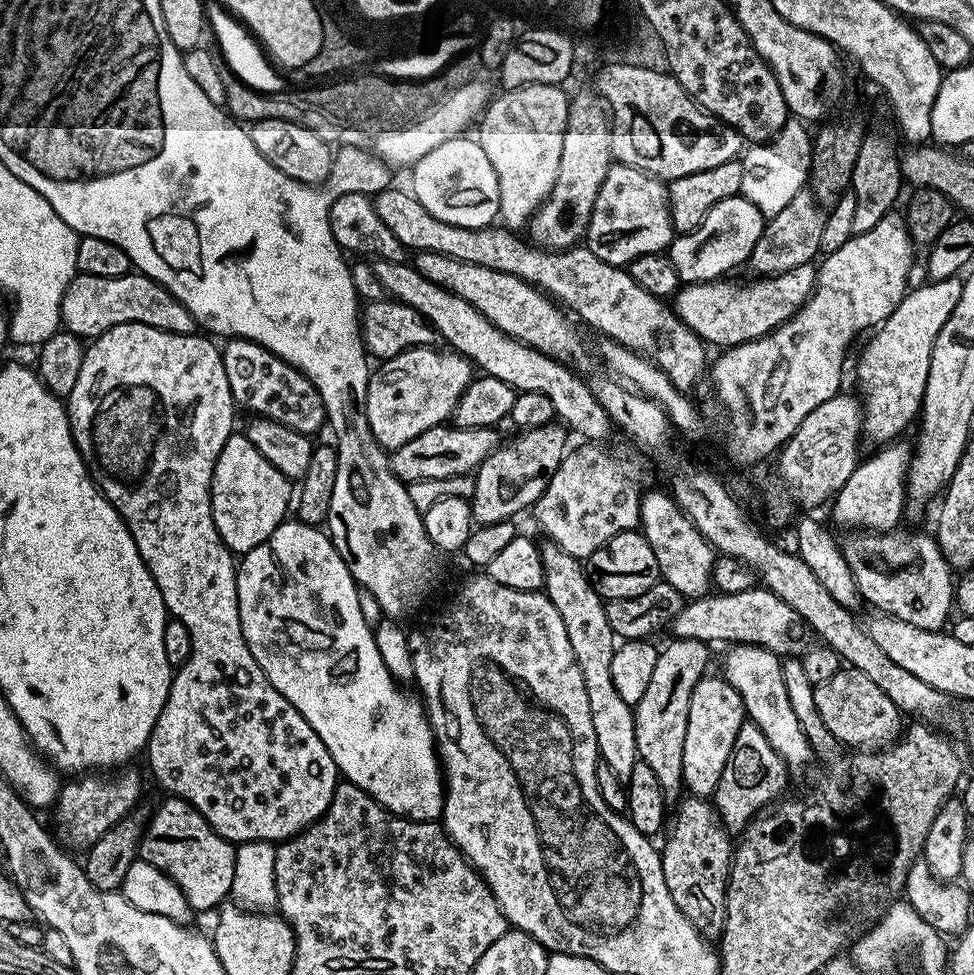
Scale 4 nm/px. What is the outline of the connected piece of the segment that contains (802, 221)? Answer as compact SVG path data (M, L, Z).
M811 191L794 194L794 198L786 202L783 210L767 217L762 234L758 242L754 242L754 250L747 258L747 267L752 267L756 271L753 273L761 277L777 276L786 270L794 270L794 266L813 263L821 255L820 243L825 215L825 209Z

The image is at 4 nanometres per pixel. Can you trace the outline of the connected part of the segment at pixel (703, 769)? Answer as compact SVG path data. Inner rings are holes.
M705 675L704 679L694 686L694 694L690 694L690 718L686 722L686 746L682 746L682 774L684 788L691 795L708 798L713 795L722 778L722 770L726 770L726 762L730 758L730 750L734 746L734 738L738 738L738 730L746 723L744 703L730 686L730 682L719 675Z

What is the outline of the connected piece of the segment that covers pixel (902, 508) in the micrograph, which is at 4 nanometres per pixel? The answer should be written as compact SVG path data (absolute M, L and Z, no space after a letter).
M897 438L875 449L873 456L868 456L857 463L854 474L836 493L832 504L832 516L848 530L867 530L869 532L890 532L897 527L900 515L906 512L906 485L908 467L912 461L913 445Z

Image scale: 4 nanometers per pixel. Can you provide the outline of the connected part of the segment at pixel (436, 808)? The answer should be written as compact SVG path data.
M296 518L279 524L274 530L274 534L270 534L270 538L266 538L266 542L254 546L254 550L243 553L236 574L236 597L242 622L242 634L250 646L250 654L254 654L258 666L264 671L268 681L300 711L302 718L306 718L306 722L310 722L314 734L318 734L318 738L322 738L326 750L330 750L330 758L334 758L337 773L347 783L361 788L367 796L373 796L377 804L383 806L394 816L402 816L405 820L439 821L444 814L446 780L442 775L442 760L438 755L438 745L436 734L432 731L432 722L428 719L428 713L423 703L415 695L413 695L414 697L407 696L400 689L403 687L398 686L398 681L386 670L386 662L382 662L382 654L378 654L373 625L367 624L362 618L362 606L358 606L359 593L360 588L356 579L350 574L346 562L338 554L327 531L302 524Z

